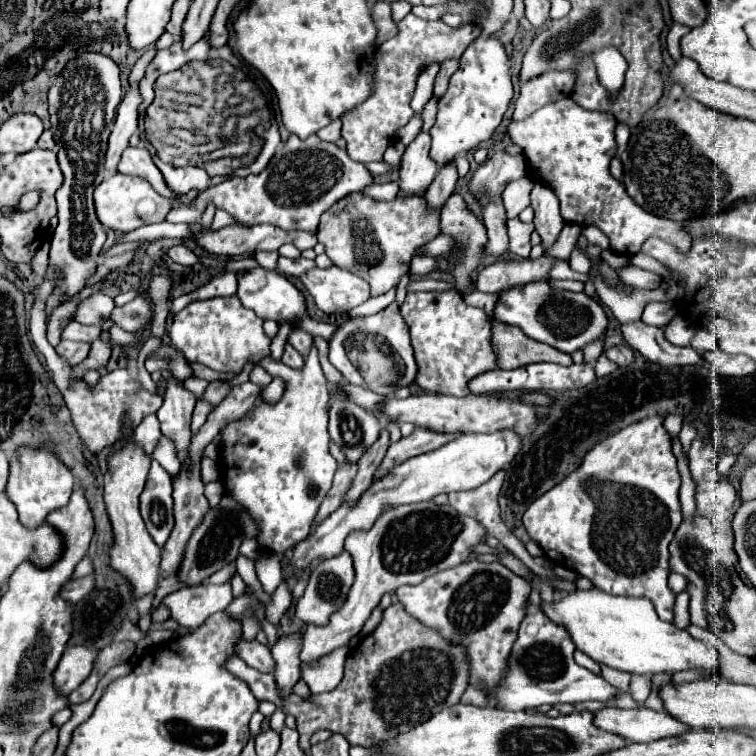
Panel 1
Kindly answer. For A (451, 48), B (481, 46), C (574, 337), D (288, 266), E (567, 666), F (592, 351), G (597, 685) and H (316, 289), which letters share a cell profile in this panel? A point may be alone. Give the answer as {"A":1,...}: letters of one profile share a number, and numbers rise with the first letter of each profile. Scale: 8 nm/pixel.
{"A":1,"B":2,"C":3,"D":4,"E":5,"F":6,"G":5,"H":7}

